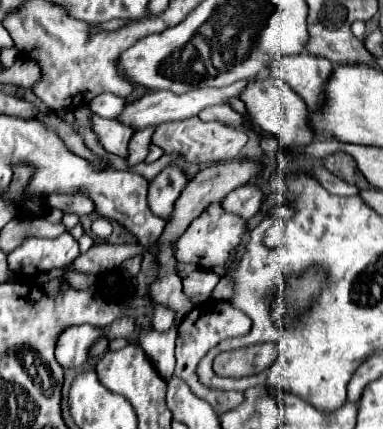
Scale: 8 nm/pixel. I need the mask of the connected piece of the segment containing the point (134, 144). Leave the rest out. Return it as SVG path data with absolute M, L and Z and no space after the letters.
M153 127L133 135L133 139L129 141L129 157L127 157L129 165L139 165L145 161L149 153L149 145L151 145L151 135L153 135Z

